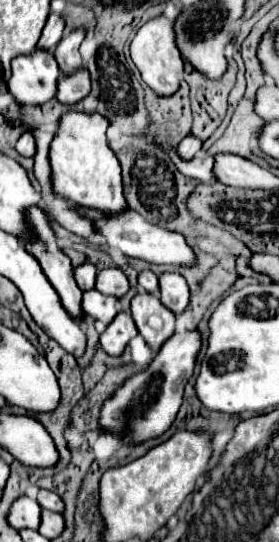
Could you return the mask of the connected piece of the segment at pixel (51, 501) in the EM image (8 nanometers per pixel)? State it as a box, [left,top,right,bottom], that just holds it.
[36,489,64,513]

